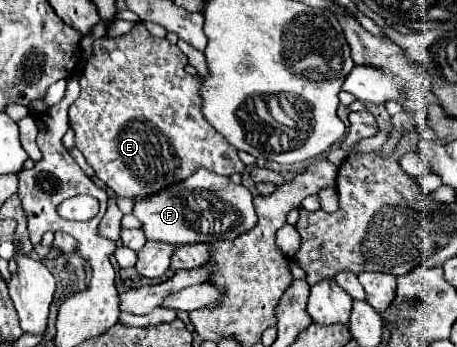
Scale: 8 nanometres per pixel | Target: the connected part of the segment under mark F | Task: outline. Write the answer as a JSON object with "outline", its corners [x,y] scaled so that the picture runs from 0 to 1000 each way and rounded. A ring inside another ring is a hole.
{"outline":[[[453,487],[427,493],[414,516],[396,522],[392,533],[379,533],[374,545],[361,545],[357,556],[344,556],[339,568],[322,568],[322,579],[295,579],[291,620],[313,643],[317,683],[339,683],[344,695],[383,695],[387,706],[409,700],[470,700],[479,689],[514,689],[562,643],[562,614],[554,597],[554,568],[532,533],[514,533],[501,510],[475,504]]]}

